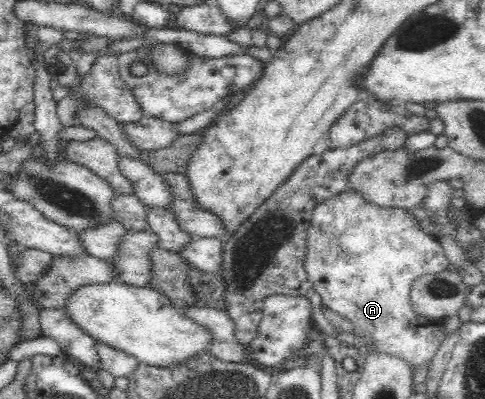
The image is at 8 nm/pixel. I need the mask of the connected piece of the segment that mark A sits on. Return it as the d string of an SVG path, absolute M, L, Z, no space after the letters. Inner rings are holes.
M347 189L324 200L314 207L305 239L304 269L312 289L320 294L323 305L346 316L361 333L369 335L379 351L408 360L415 371L422 367L429 369L444 341L444 327L439 321L416 314L408 297L412 283L419 276L447 269L449 261L442 244L424 230L412 209L376 205L356 189Z

